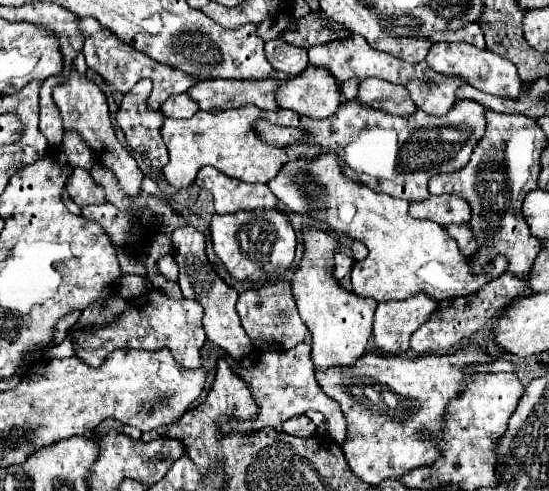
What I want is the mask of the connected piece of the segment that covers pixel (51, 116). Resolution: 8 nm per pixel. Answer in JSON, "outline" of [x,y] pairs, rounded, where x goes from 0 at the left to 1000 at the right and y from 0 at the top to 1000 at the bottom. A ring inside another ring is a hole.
{"outline":[[[118,149],[104,153],[104,157],[89,157],[86,165],[78,165],[75,173],[75,189],[71,189],[71,202],[75,202],[75,242],[71,242],[71,263],[75,271],[86,279],[89,295],[93,299],[104,299],[111,291],[111,279],[115,279],[115,251],[111,251],[111,234],[107,234],[107,222],[104,214],[97,210],[97,198],[93,198],[93,185],[100,173],[107,173],[115,165]]]}

